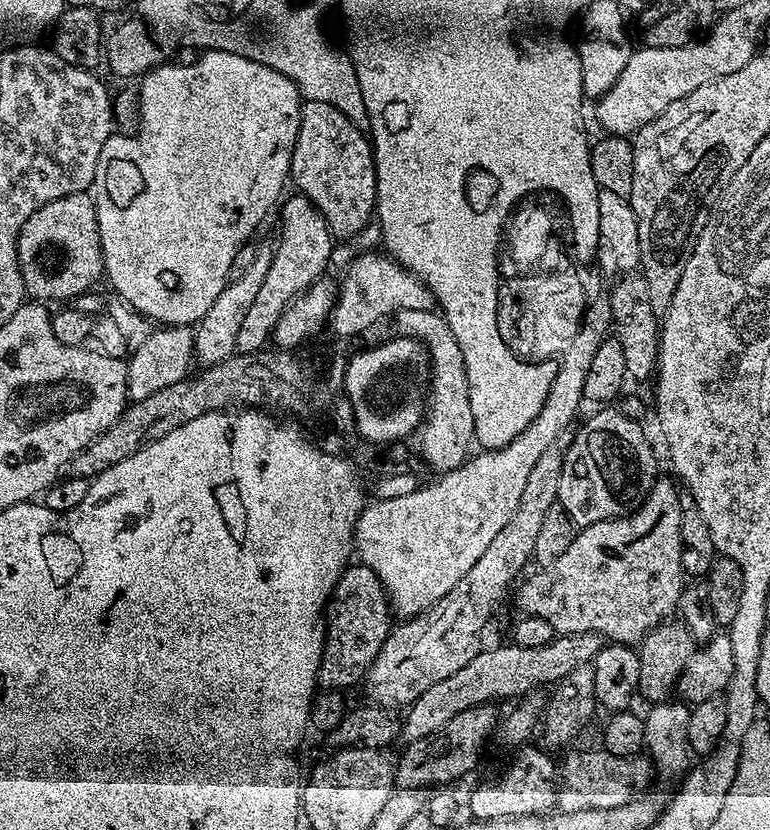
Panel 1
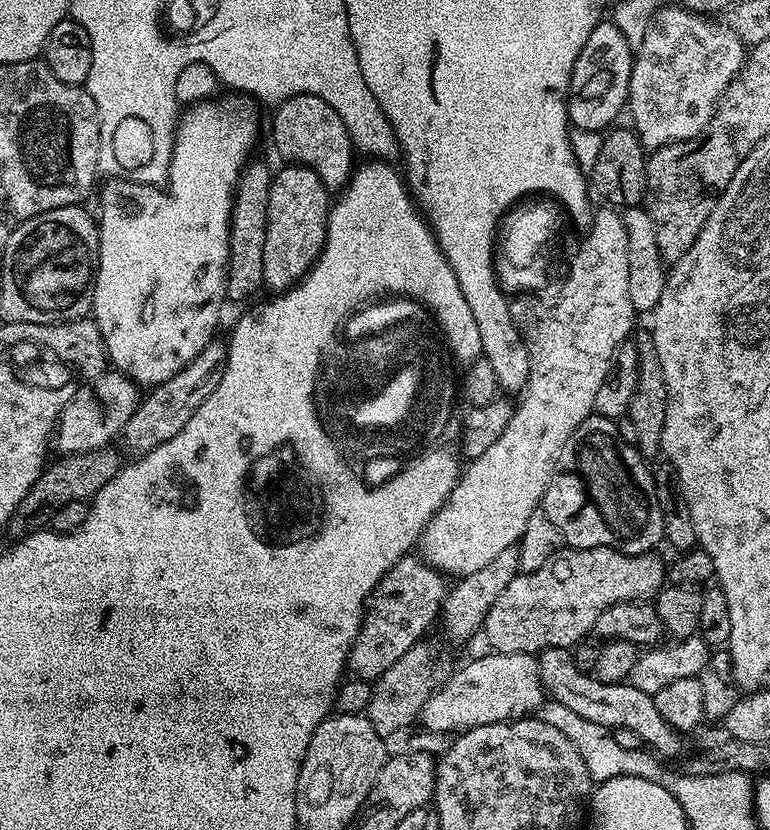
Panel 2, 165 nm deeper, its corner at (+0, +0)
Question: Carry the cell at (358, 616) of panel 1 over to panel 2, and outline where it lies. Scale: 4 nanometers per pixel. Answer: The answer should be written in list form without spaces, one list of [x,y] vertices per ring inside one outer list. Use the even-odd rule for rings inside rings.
[[[409,554],[401,558],[386,575],[380,579],[374,593],[376,605],[369,607],[360,623],[354,646],[348,655],[347,671],[357,680],[375,682],[379,680],[406,650],[425,639],[428,627],[437,623],[444,607],[444,598],[450,591],[445,573],[439,572],[423,559]]]

